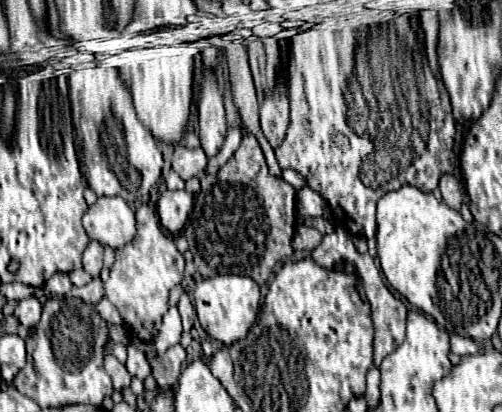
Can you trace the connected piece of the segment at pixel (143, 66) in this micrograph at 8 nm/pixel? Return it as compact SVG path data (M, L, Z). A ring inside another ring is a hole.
M190 42L190 44L178 44L178 46L132 50L132 52L124 52L126 62L124 62L122 54L120 54L120 60L116 60L120 76L126 82L128 90L134 98L134 108L136 108L138 120L160 142L178 142L182 138L182 132L188 124L190 102L192 102L194 54L202 52L204 46L206 46L206 42Z

